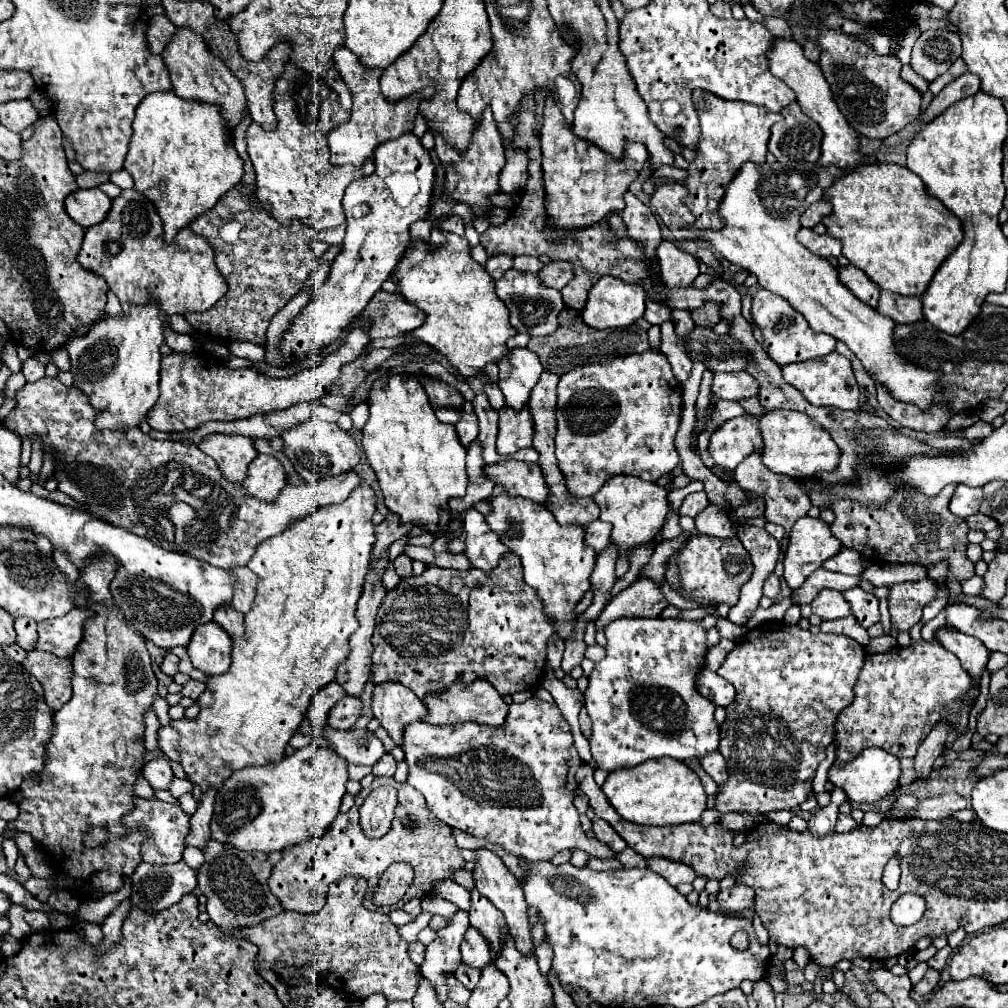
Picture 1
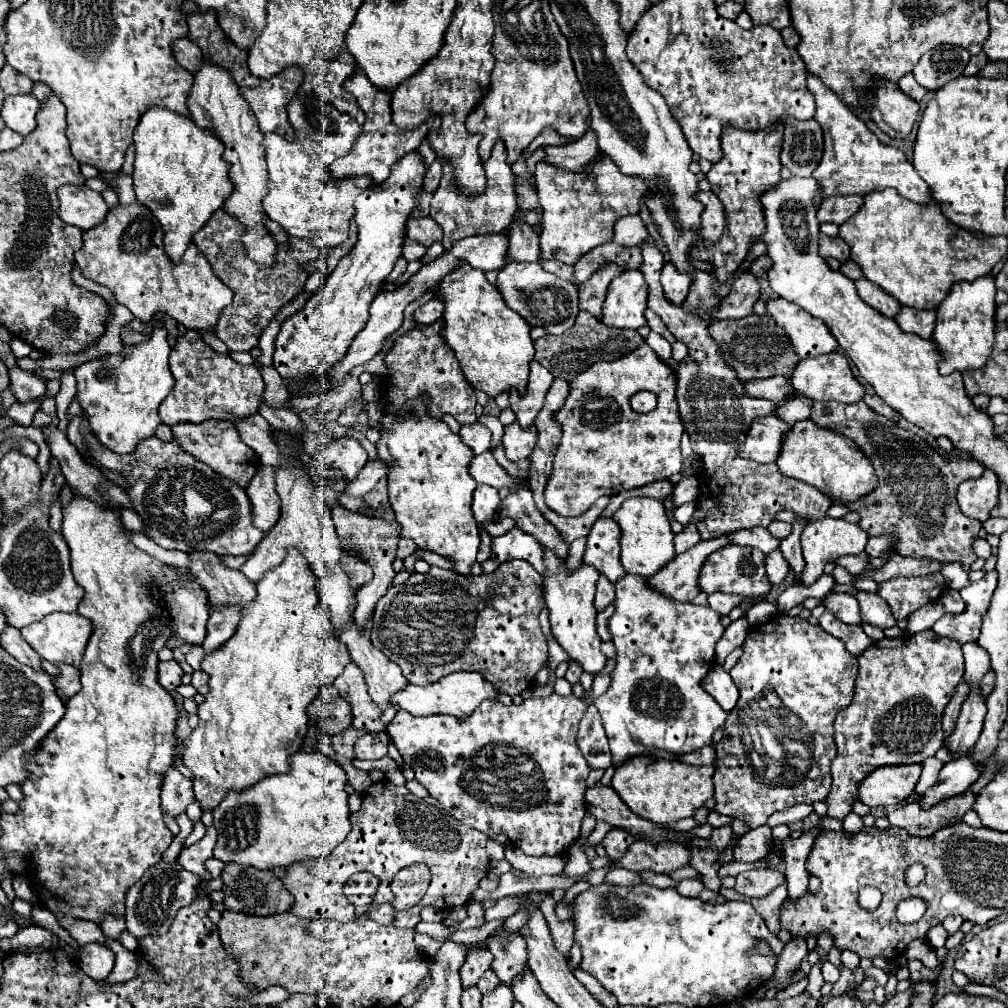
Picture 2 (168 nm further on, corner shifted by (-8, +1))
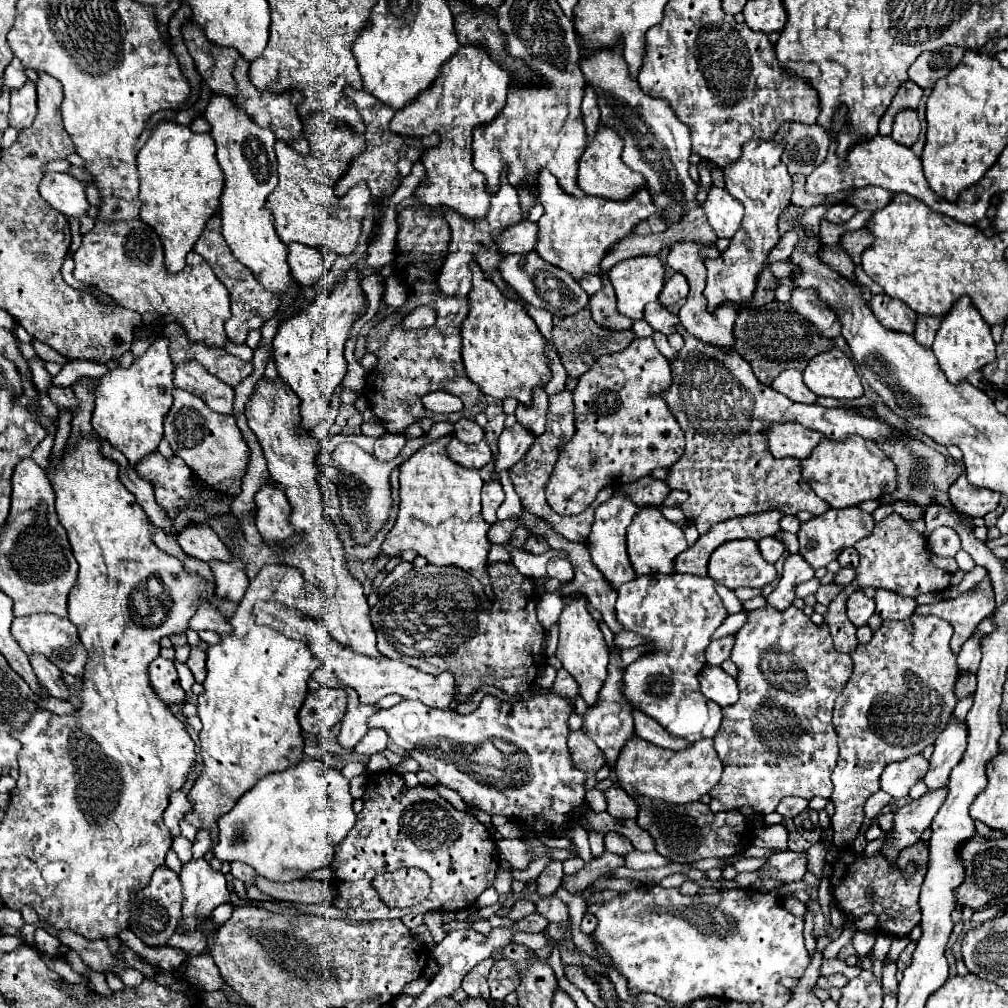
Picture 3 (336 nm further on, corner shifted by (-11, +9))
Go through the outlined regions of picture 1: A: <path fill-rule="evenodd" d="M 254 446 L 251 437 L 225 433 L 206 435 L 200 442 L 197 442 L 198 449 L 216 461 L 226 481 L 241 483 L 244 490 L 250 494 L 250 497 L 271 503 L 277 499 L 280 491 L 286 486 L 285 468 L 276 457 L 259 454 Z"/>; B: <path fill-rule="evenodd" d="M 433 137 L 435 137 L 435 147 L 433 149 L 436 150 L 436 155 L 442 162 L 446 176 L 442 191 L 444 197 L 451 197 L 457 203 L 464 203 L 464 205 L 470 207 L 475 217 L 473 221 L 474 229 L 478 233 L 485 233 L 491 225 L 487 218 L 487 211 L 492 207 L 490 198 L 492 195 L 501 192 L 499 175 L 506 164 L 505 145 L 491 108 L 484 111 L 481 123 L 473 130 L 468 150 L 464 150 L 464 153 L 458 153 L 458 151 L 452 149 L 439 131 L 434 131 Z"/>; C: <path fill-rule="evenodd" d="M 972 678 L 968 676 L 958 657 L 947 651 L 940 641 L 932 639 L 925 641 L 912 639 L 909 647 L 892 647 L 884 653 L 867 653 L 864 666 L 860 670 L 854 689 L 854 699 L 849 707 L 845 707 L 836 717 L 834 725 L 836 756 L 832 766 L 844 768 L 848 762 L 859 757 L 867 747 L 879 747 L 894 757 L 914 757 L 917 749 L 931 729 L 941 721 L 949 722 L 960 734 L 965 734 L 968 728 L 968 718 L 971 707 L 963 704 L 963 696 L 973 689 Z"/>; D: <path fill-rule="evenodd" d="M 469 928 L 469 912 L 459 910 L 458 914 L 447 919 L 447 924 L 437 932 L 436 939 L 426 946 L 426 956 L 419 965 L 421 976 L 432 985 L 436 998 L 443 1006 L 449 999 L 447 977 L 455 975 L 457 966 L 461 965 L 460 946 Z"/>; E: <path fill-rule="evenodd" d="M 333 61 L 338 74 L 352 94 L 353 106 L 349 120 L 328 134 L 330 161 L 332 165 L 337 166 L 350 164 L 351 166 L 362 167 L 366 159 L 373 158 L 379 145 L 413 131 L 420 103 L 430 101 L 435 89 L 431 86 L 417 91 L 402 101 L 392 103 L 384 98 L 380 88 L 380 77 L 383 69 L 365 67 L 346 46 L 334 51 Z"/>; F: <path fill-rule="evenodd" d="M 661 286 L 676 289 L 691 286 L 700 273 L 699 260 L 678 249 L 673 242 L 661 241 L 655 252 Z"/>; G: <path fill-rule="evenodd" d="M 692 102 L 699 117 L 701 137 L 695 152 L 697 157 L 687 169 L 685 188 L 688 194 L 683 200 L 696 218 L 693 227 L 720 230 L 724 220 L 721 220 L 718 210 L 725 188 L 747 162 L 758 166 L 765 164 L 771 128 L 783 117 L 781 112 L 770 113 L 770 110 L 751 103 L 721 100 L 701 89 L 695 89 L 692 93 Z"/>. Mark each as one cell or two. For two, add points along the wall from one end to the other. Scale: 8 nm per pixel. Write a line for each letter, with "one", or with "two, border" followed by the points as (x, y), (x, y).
A: two, border (258, 453), (248, 465), (247, 475), (241, 483)
B: one
C: one
D: one
E: one
F: one
G: one

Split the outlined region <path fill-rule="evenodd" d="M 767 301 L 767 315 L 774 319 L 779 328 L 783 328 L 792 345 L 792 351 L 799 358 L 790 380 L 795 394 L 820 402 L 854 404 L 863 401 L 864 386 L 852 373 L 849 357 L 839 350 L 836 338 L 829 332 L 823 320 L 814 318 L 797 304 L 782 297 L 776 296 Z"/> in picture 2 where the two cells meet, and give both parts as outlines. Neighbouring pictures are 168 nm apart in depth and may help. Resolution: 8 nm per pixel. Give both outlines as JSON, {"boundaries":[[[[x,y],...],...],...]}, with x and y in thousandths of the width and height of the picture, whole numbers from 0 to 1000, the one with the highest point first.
{"boundaries":[[[[776,295],[760,300],[760,310],[773,325],[777,325],[793,356],[809,355],[832,347],[829,335],[822,329],[816,317],[808,315],[794,304]]],[[[833,347],[810,353],[809,355],[793,356],[787,366],[785,382],[789,391],[800,394],[806,398],[821,399],[826,398],[836,401],[847,401],[856,398],[858,386],[843,365],[842,354]]]]}

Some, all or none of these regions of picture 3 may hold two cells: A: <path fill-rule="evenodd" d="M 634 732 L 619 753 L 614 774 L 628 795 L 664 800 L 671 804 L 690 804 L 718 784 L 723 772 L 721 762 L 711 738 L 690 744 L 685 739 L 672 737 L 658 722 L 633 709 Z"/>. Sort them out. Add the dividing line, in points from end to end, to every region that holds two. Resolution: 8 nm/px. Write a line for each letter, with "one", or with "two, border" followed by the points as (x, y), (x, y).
A: two, border (635, 735), (668, 749), (681, 749), (690, 744)

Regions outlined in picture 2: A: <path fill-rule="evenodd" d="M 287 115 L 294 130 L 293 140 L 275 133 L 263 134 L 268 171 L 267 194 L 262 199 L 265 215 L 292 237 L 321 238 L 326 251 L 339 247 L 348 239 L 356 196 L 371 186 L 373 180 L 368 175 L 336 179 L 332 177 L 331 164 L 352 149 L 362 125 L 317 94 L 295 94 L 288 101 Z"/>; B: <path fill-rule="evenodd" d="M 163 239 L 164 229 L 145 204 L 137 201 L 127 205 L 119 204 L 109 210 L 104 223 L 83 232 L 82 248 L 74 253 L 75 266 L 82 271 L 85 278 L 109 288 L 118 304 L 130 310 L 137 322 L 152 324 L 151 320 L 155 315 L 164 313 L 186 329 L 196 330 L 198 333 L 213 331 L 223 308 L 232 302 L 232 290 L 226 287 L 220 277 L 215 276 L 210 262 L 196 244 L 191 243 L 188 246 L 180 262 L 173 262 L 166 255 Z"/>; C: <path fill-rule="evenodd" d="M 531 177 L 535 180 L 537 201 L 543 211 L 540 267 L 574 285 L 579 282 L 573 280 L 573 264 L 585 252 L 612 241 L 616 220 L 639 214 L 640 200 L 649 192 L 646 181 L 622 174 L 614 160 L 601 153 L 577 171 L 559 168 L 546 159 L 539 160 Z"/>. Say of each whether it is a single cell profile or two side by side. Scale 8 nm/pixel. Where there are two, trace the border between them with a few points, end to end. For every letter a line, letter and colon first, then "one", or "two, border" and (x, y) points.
A: one
B: one
C: two, border (541, 259), (555, 259), (571, 266)

